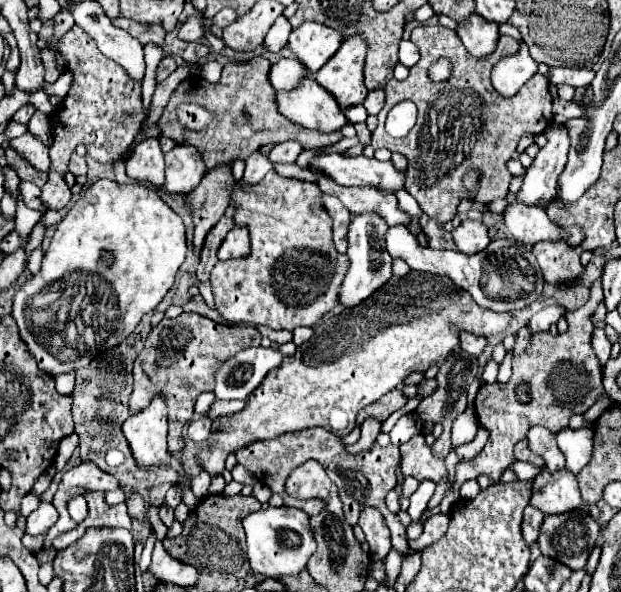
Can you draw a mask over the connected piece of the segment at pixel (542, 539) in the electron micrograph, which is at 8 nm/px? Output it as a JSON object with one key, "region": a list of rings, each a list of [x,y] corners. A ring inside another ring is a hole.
{"region":[[[570,511],[570,515],[546,515],[544,523],[540,527],[540,537],[538,537],[538,547],[540,553],[552,559],[558,559],[572,571],[584,569],[590,551],[594,549],[602,529],[598,523],[586,513],[586,511]]]}

